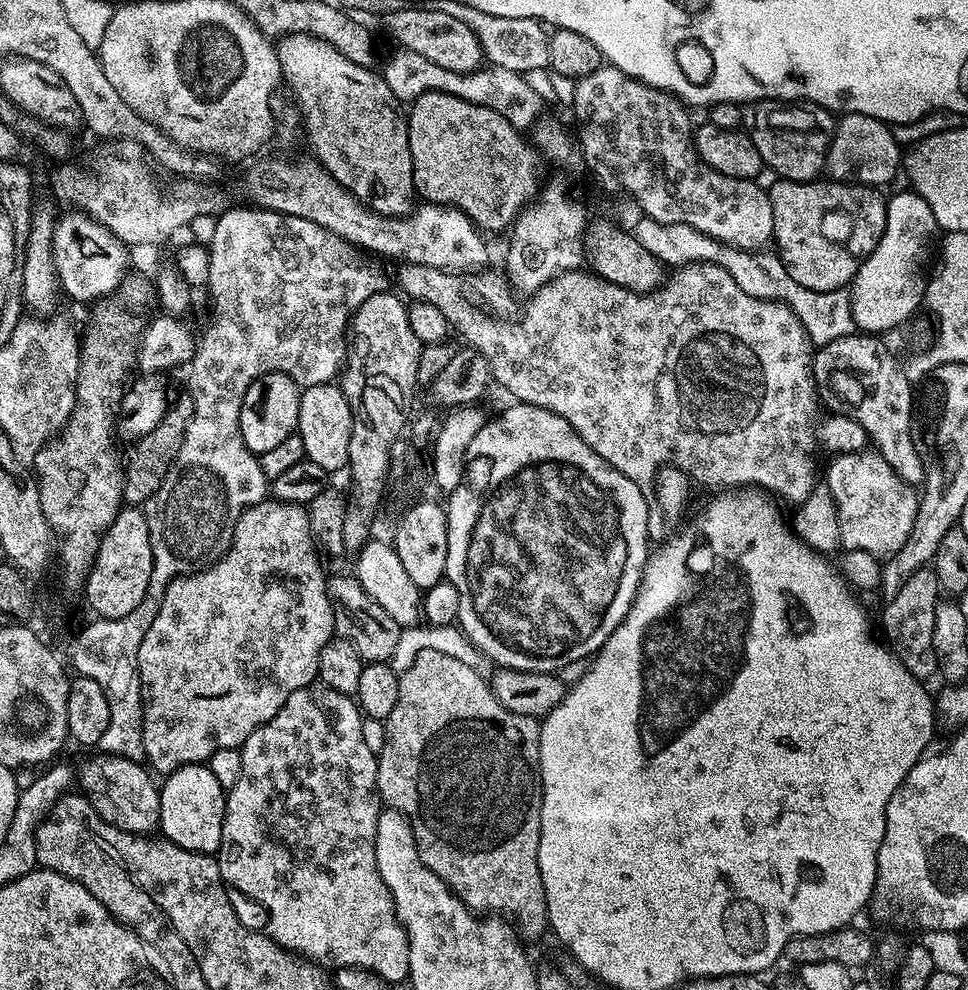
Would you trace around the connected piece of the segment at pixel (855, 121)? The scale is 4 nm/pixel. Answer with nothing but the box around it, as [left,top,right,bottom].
[826,112,902,186]

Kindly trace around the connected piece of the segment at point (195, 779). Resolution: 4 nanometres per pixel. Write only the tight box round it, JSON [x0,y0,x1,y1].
[158,763,226,854]

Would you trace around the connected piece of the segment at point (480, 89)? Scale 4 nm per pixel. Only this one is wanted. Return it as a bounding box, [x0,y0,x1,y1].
[382,49,544,130]

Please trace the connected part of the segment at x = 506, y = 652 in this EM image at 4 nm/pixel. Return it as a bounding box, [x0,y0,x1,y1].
[444,402,650,673]

